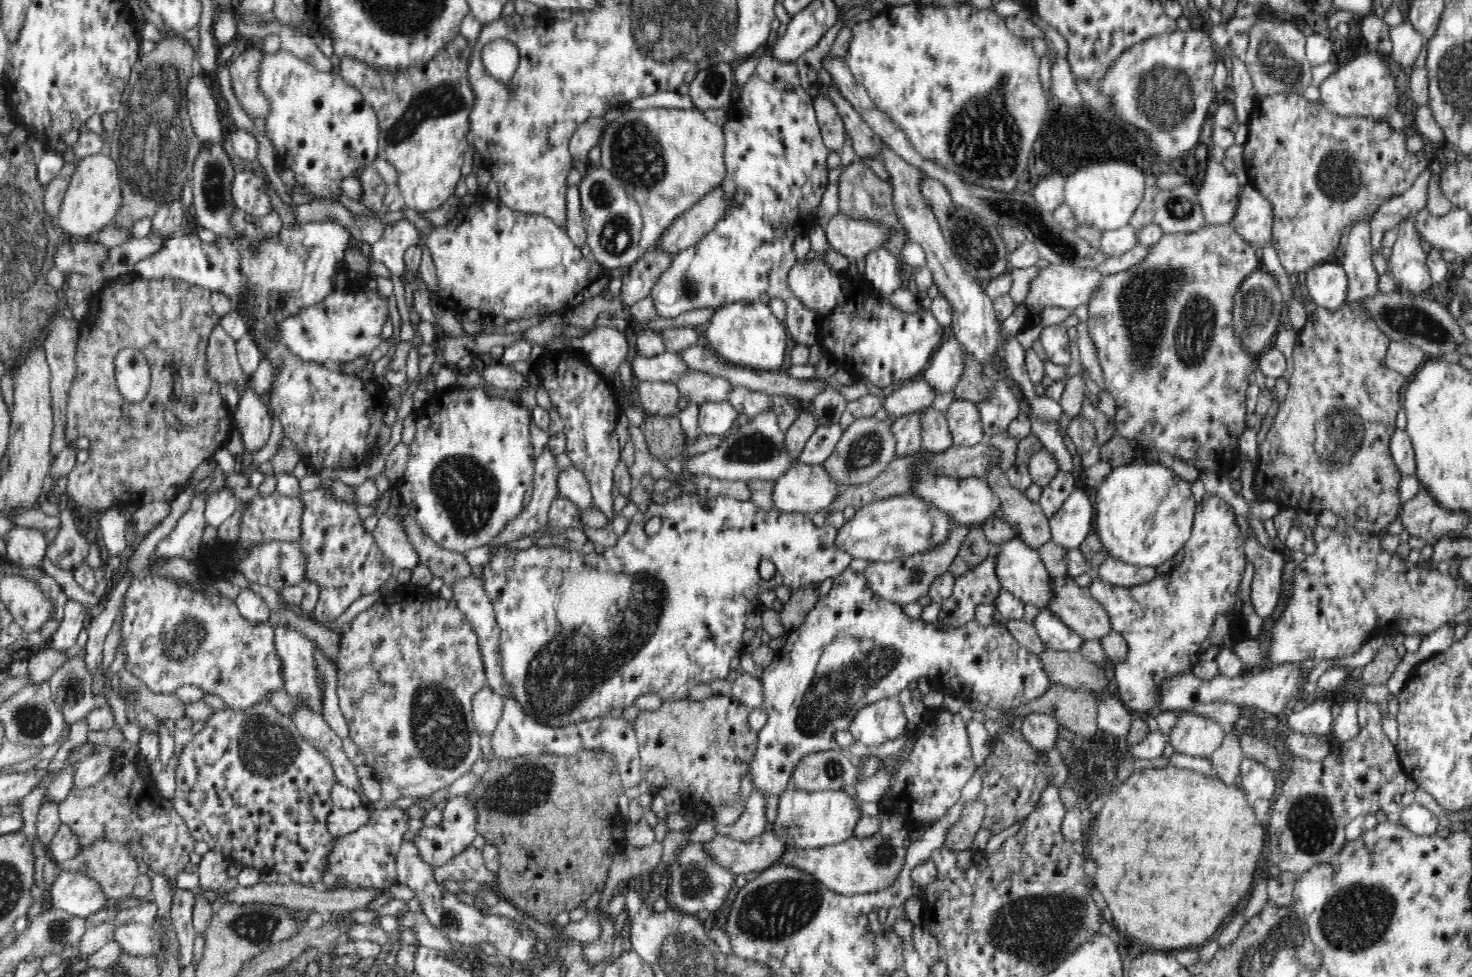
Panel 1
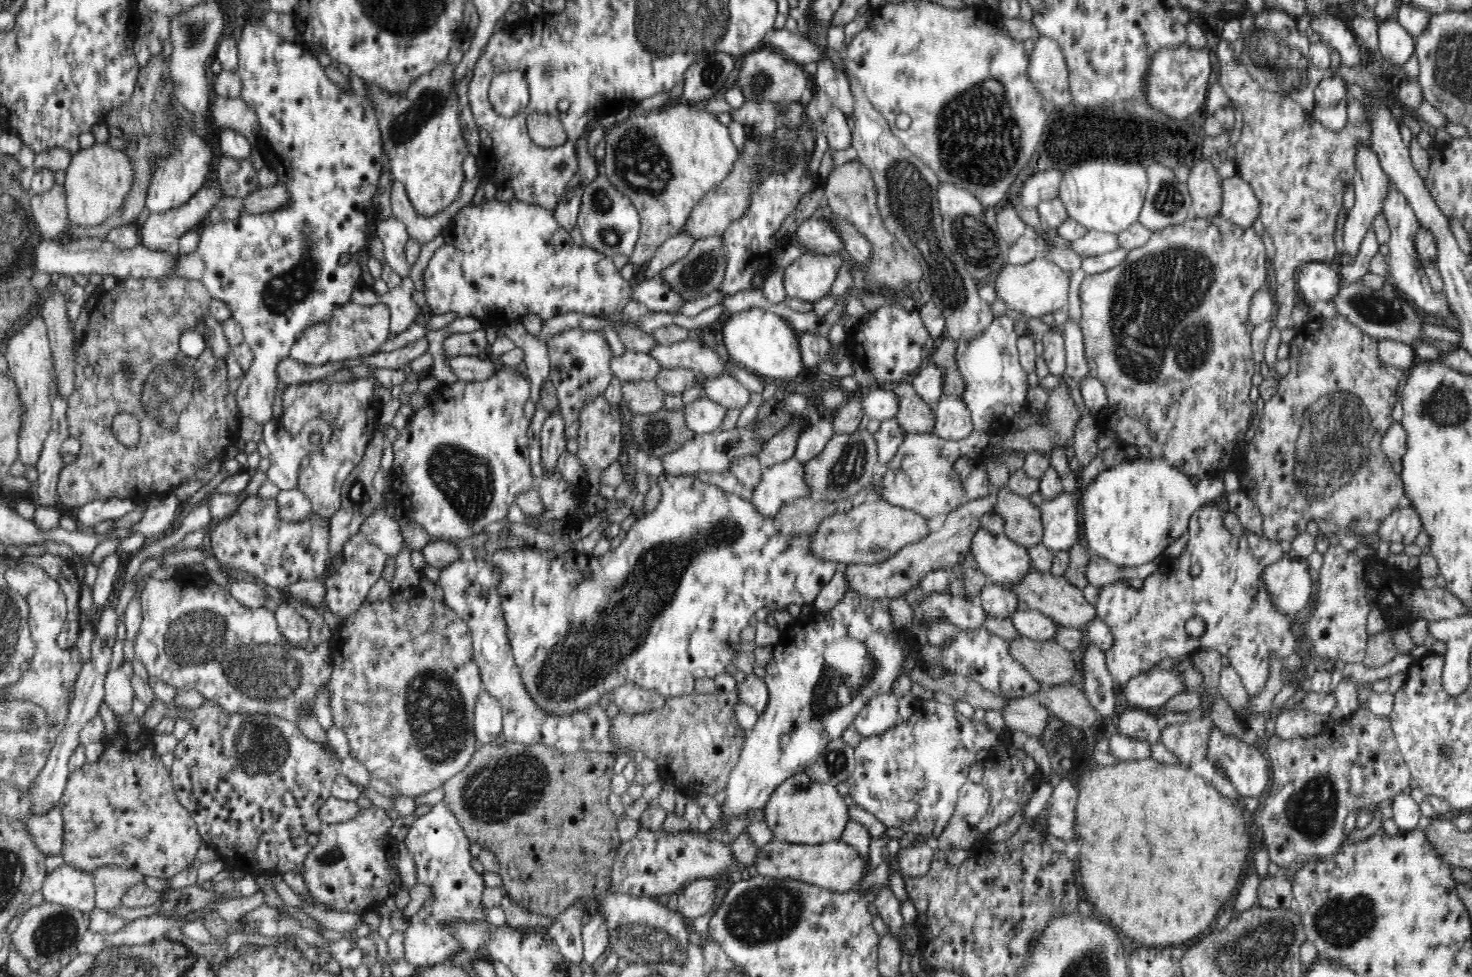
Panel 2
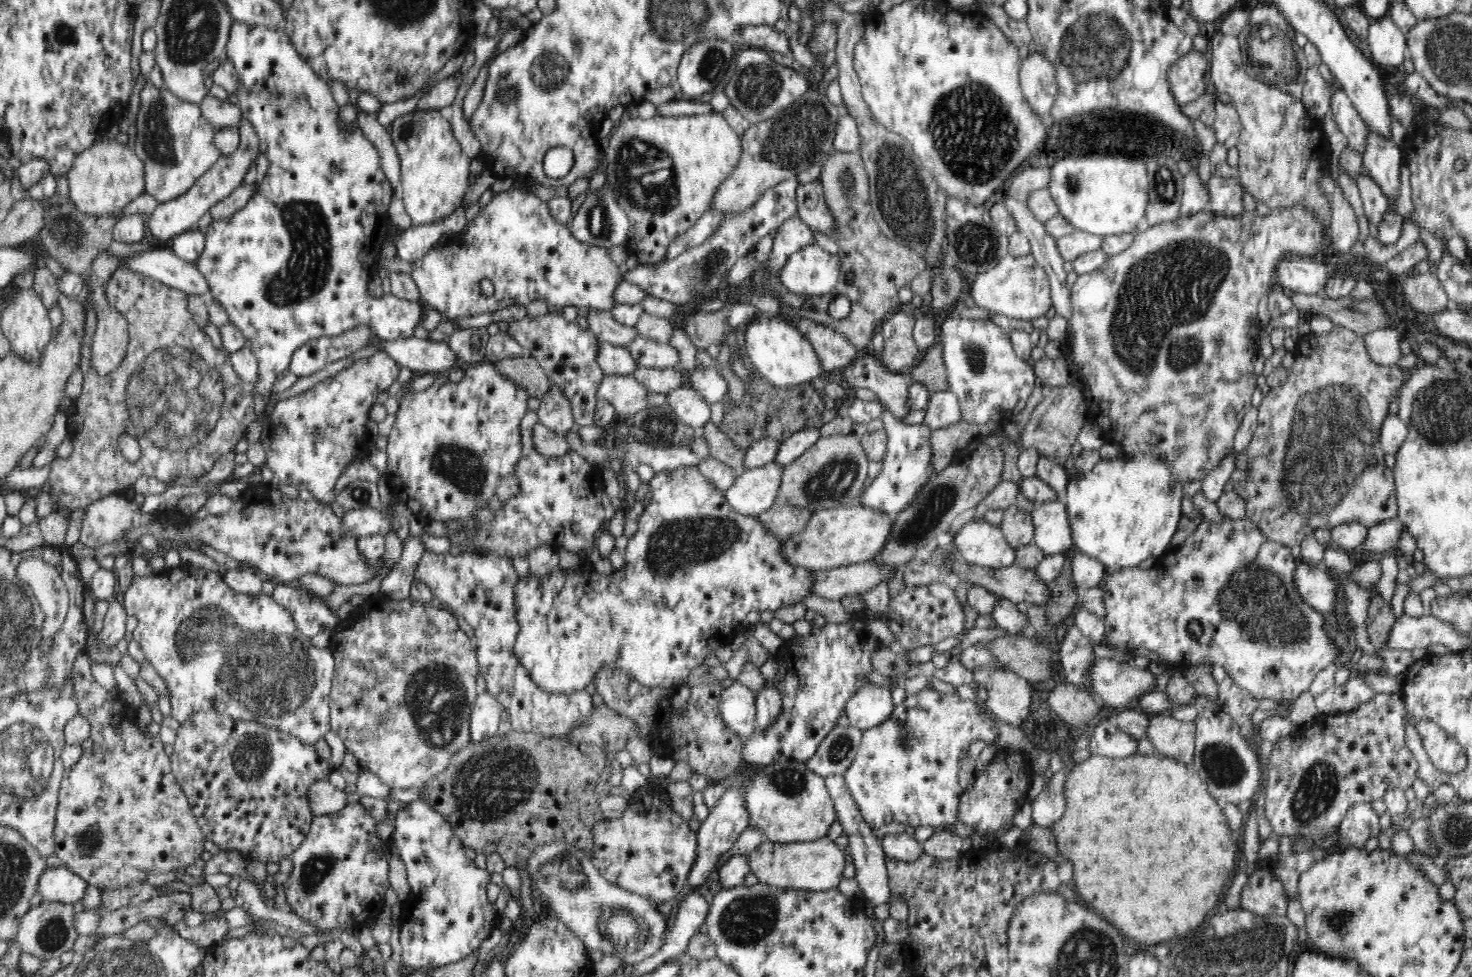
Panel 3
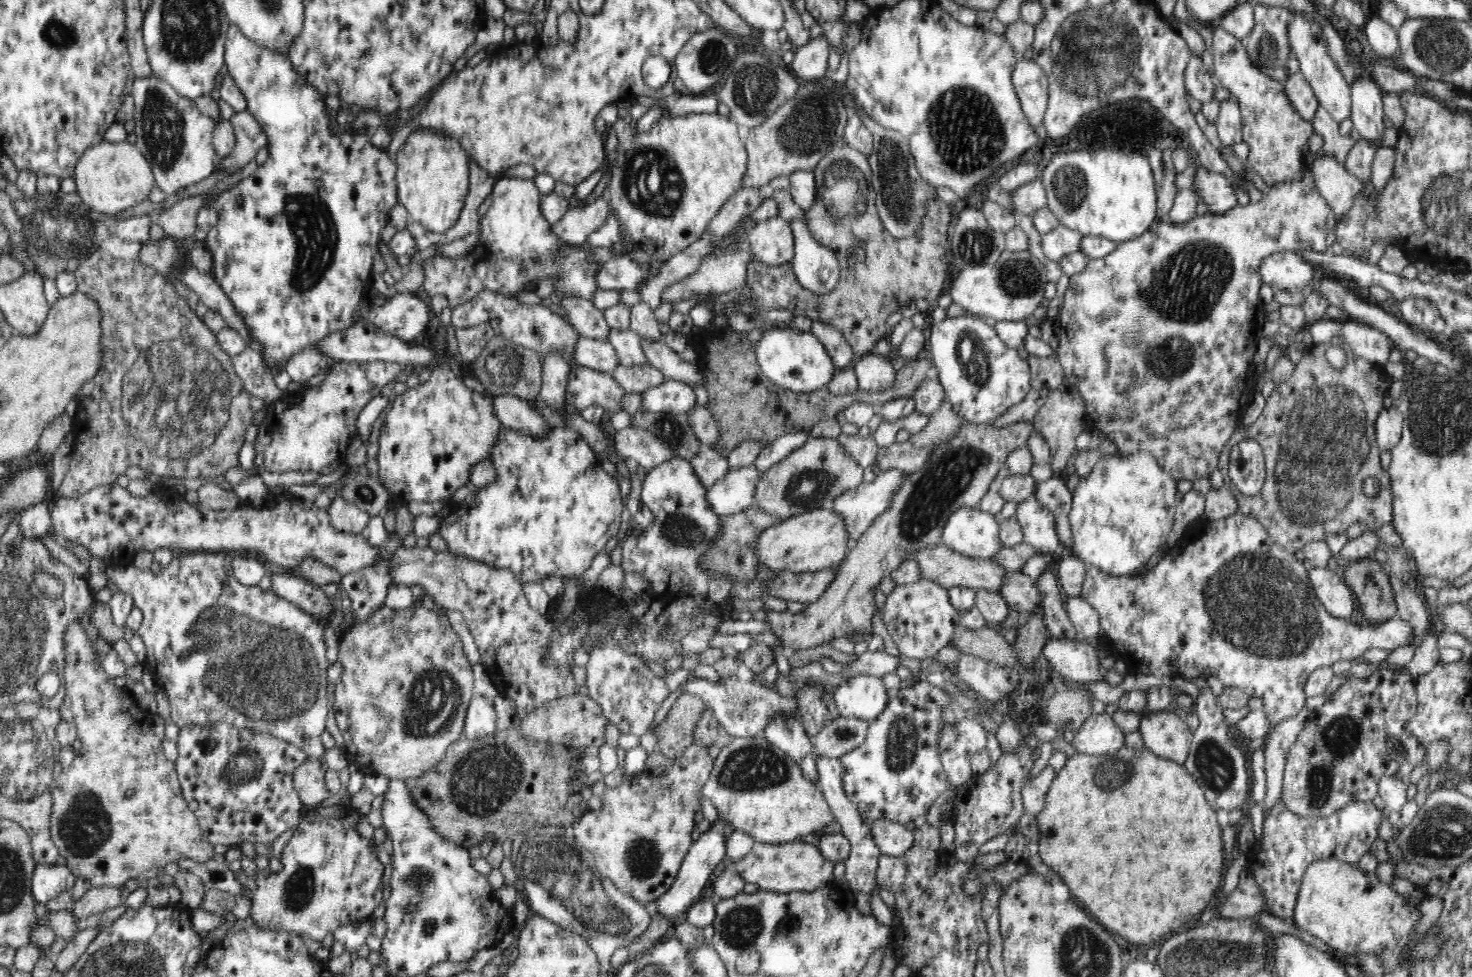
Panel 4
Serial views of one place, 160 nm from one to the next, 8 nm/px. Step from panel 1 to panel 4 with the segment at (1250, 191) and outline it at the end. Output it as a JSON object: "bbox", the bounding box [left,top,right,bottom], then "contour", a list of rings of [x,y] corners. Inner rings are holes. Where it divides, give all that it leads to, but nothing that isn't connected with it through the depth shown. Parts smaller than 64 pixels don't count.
{"bbox":[1191,157,1238,215],"contour":[[[1193,157],[1191,160],[1198,166],[1192,191],[1200,204],[1205,204],[1209,212],[1215,215],[1224,214],[1238,205],[1236,191],[1230,186],[1230,179],[1222,173],[1204,168]]]}

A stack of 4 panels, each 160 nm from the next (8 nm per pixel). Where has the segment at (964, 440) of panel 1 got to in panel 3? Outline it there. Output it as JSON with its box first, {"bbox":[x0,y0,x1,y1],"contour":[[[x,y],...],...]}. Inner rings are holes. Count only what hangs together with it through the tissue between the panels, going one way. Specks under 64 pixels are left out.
{"bbox":[923,390,962,430],"contour":[[[950,390],[931,393],[926,406],[923,424],[931,430],[946,428],[950,424],[958,424],[962,421],[962,409],[960,409],[956,395]]]}

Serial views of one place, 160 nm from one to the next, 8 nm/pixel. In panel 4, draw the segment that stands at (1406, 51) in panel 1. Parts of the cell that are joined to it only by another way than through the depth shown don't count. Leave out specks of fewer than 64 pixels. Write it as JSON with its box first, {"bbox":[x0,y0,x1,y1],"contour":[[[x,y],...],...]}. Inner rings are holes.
{"bbox":[1363,14,1398,60],"contour":[[[1375,14],[1368,17],[1363,28],[1372,50],[1384,60],[1390,60],[1398,52],[1398,32]]]}

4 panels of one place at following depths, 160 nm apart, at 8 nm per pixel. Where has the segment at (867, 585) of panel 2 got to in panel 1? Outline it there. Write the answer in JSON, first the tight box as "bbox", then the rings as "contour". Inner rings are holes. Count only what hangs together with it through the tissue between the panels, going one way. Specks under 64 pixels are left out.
{"bbox":[862,523,970,606],"contour":[[[958,523],[953,526],[952,532],[948,534],[946,542],[942,542],[942,546],[926,550],[926,552],[918,552],[902,559],[894,559],[890,562],[870,562],[862,575],[866,577],[866,583],[870,585],[874,594],[880,598],[902,606],[916,603],[920,596],[928,595],[930,584],[938,576],[942,576],[948,571],[954,557],[959,554],[959,546],[966,538],[969,528],[970,525],[968,524]]]}

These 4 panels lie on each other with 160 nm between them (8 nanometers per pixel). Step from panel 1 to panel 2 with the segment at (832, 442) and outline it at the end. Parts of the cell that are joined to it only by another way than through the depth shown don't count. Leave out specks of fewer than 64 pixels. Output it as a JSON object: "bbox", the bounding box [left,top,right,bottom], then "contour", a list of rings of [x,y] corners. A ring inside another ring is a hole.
{"bbox":[794,421,834,463],"contour":[[[819,421],[814,425],[809,425],[799,436],[796,442],[794,457],[799,463],[806,463],[818,456],[824,446],[834,436],[834,425],[832,422]]]}

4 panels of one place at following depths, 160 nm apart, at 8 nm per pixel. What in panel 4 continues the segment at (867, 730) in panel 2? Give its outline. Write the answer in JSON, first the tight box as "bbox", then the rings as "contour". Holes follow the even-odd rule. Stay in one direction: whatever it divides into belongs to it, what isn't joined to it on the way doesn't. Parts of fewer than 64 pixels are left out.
{"bbox":[832,673,889,722],"contour":[[[870,673],[849,677],[845,683],[833,688],[832,695],[836,702],[836,707],[838,707],[840,717],[868,722],[876,721],[878,716],[881,716],[886,709],[889,701],[882,678]]]}

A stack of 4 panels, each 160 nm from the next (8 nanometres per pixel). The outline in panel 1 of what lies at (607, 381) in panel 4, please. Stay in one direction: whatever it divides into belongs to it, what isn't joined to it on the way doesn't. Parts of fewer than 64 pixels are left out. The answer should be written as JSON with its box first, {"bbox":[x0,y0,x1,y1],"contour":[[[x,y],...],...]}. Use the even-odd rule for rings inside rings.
{"bbox":[638,381,681,416],"contour":[[[642,381],[638,387],[640,404],[646,414],[661,414],[677,416],[681,411],[678,408],[678,398],[681,394],[678,392],[677,384],[666,382]]]}

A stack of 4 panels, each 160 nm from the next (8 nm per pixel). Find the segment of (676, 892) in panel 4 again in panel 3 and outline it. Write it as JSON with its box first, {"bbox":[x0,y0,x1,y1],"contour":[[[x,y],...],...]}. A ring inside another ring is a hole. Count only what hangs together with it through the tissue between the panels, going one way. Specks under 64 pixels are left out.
{"bbox":[686,788,750,890],"contour":[[[728,788],[717,801],[716,806],[709,810],[708,817],[701,822],[696,832],[698,859],[694,863],[694,866],[692,866],[690,876],[686,880],[688,888],[692,888],[693,890],[693,888],[703,884],[712,872],[715,864],[719,862],[720,857],[732,849],[739,836],[749,827],[748,818],[750,818],[750,813],[746,809],[744,795],[743,790],[739,790],[739,788]]]}

